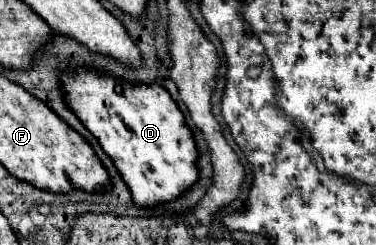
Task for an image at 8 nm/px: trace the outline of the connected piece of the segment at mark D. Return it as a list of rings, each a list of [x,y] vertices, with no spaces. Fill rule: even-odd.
[[[77,69],[69,77],[63,77],[63,89],[71,109],[81,119],[81,123],[99,139],[107,155],[111,155],[115,167],[119,169],[123,181],[133,193],[133,203],[141,209],[155,207],[159,203],[169,203],[183,197],[199,181],[199,151],[193,133],[185,125],[185,117],[177,103],[171,99],[161,85],[127,85],[113,77],[107,77],[93,69]]]

